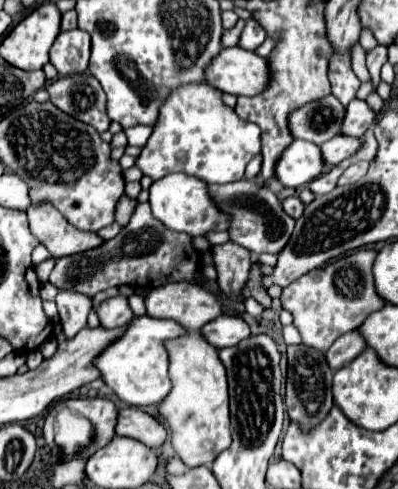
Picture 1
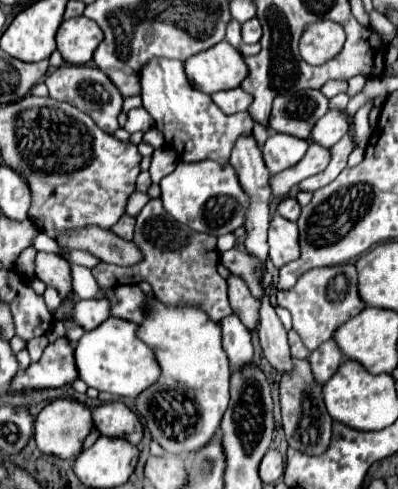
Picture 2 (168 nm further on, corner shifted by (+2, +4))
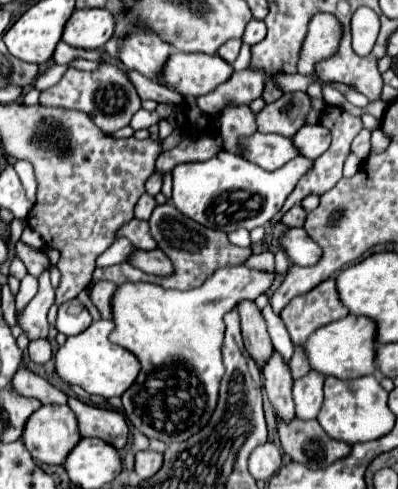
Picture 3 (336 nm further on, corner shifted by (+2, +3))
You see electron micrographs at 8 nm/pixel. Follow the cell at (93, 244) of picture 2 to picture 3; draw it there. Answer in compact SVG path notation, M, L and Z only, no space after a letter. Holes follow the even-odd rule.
M135 250L129 260L131 266L147 272L147 274L155 274L155 276L165 276L173 272L173 266L169 262L169 258L165 258L165 254L161 250Z

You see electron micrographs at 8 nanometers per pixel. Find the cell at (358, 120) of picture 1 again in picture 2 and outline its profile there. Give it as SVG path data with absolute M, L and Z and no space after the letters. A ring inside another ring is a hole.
M329 111L325 113L325 117L321 117L321 121L317 121L317 125L313 125L311 141L329 149L347 133L347 127L349 125L341 111Z

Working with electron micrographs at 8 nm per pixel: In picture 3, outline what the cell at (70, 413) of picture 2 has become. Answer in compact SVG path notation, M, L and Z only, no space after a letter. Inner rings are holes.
M41 406L23 430L25 448L45 464L63 464L79 440L77 418L67 406Z

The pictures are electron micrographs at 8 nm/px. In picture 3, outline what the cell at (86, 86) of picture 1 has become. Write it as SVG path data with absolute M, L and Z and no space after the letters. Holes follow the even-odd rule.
M101 64L99 70L95 70L95 72L83 72L83 70L69 68L55 86L41 92L39 102L45 106L81 110L81 112L89 114L91 120L97 124L97 128L105 134L113 134L115 130L127 126L131 116L141 108L141 100L139 100L135 88L131 86L131 82L125 78L125 72L111 64Z

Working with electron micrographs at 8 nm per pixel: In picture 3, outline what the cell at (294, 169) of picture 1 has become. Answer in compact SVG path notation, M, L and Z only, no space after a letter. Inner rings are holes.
M261 132L253 134L253 138L245 142L245 154L243 154L243 158L265 170L277 170L295 156L299 156L299 150L291 138Z

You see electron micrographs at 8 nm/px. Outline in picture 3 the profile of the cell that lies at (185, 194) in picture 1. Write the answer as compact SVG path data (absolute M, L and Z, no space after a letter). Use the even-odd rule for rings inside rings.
M221 150L211 160L179 164L173 168L171 202L181 214L193 218L195 222L201 222L203 226L221 232L233 232L237 228L253 230L271 222L271 218L281 210L283 202L297 186L299 178L305 176L311 168L313 160L297 156L283 168L267 172L241 156Z

